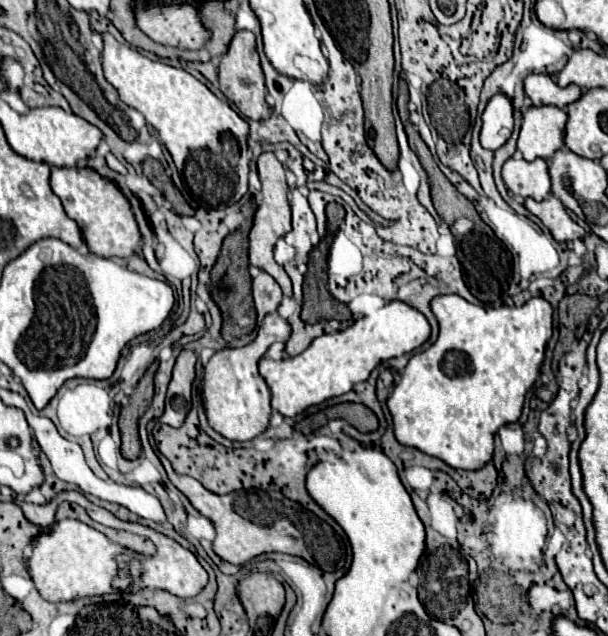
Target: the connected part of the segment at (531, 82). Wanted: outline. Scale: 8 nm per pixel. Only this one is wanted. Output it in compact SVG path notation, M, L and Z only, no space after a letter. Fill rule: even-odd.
M530 74L524 80L524 92L532 100L534 106L558 106L566 108L574 100L582 96L582 88L576 84L570 84L566 88L560 88L548 74Z

